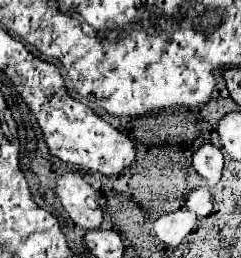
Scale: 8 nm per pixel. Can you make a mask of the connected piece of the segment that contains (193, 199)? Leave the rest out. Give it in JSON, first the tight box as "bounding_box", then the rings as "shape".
{"bounding_box":[185,187,213,215],"shape":[[[197,187],[189,193],[185,205],[195,213],[195,215],[209,215],[209,211],[213,209],[213,201],[211,201],[211,193],[205,187]]]}

